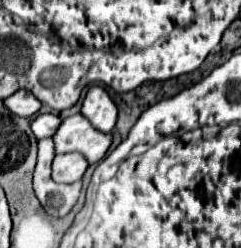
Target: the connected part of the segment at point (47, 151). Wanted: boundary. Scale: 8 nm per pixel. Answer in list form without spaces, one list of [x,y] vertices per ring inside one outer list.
[[[43,138],[39,140],[39,156],[33,172],[33,190],[49,216],[63,218],[75,206],[81,192],[81,182],[55,184],[51,180],[51,160],[53,160],[53,142],[51,138]]]

